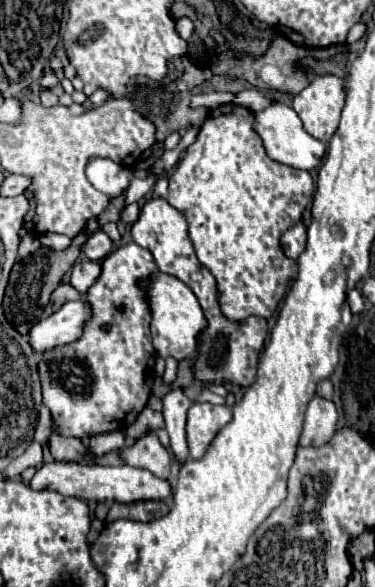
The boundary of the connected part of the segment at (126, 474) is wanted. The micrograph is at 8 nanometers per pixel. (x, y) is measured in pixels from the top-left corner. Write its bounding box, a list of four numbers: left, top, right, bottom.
[31,462,173,502]

